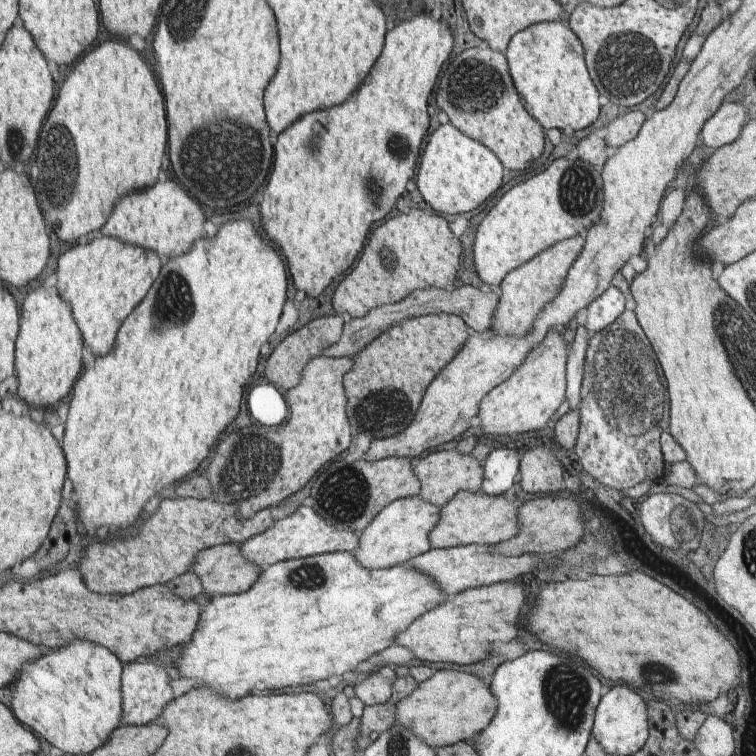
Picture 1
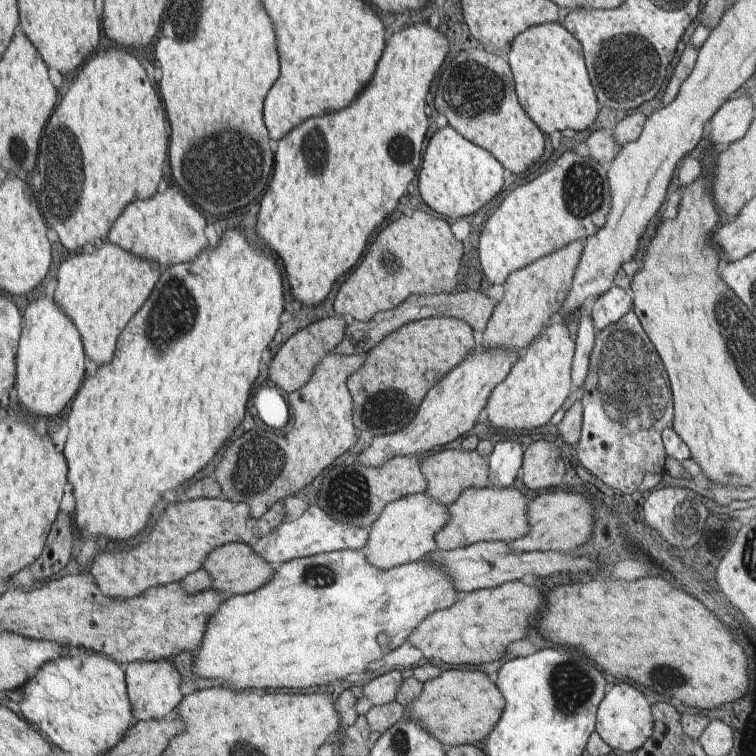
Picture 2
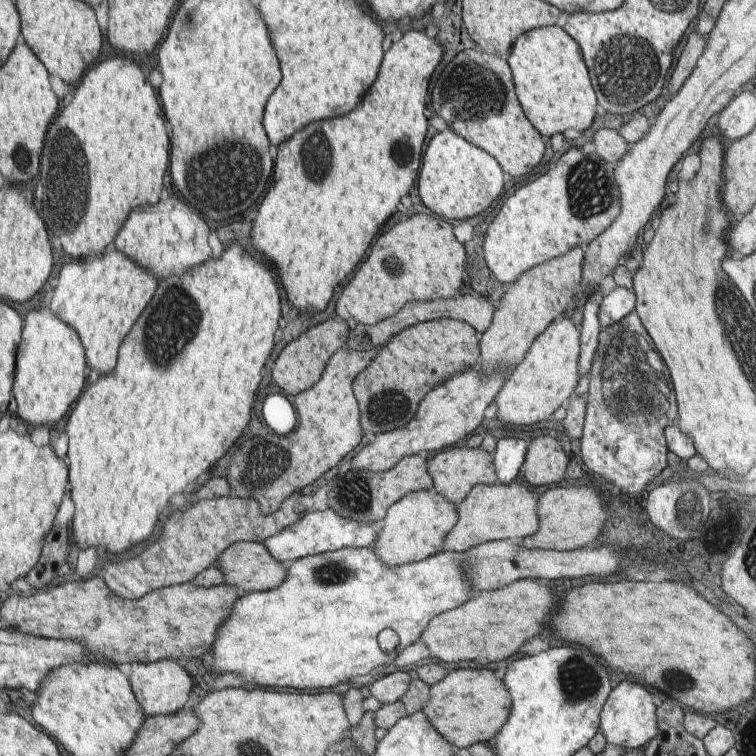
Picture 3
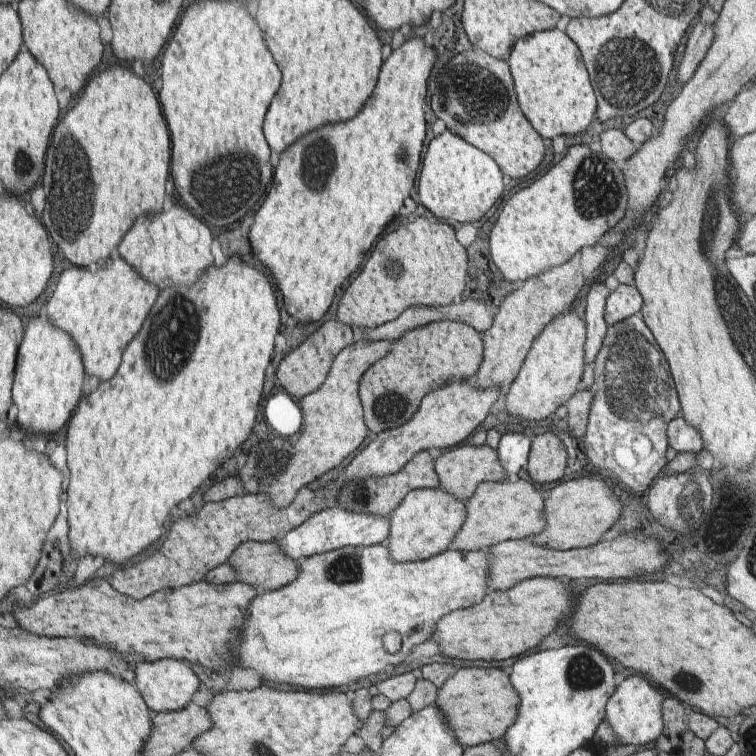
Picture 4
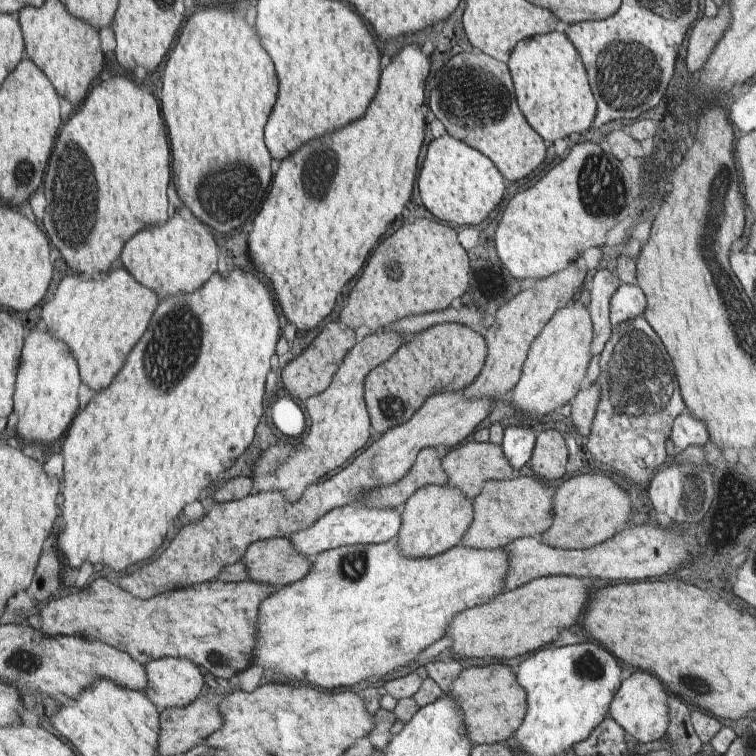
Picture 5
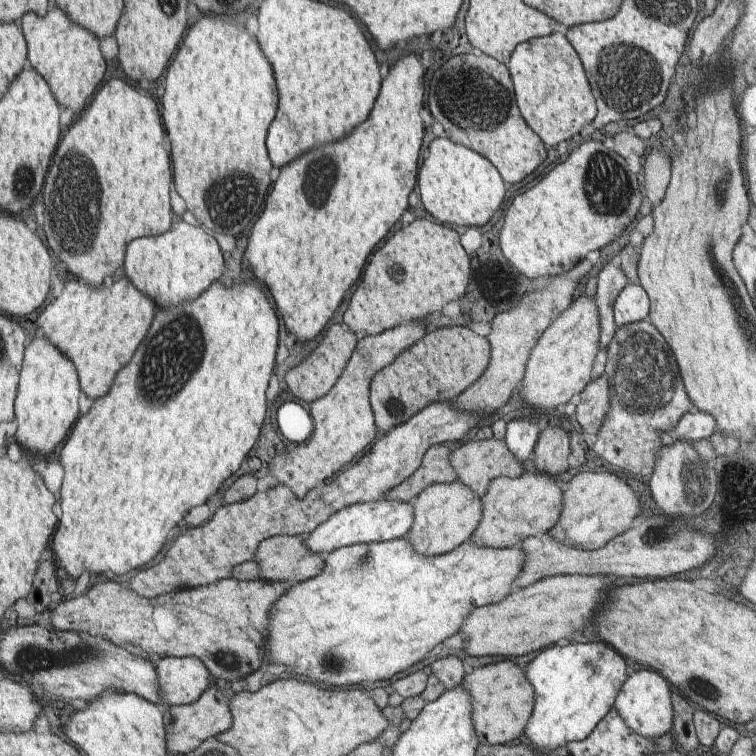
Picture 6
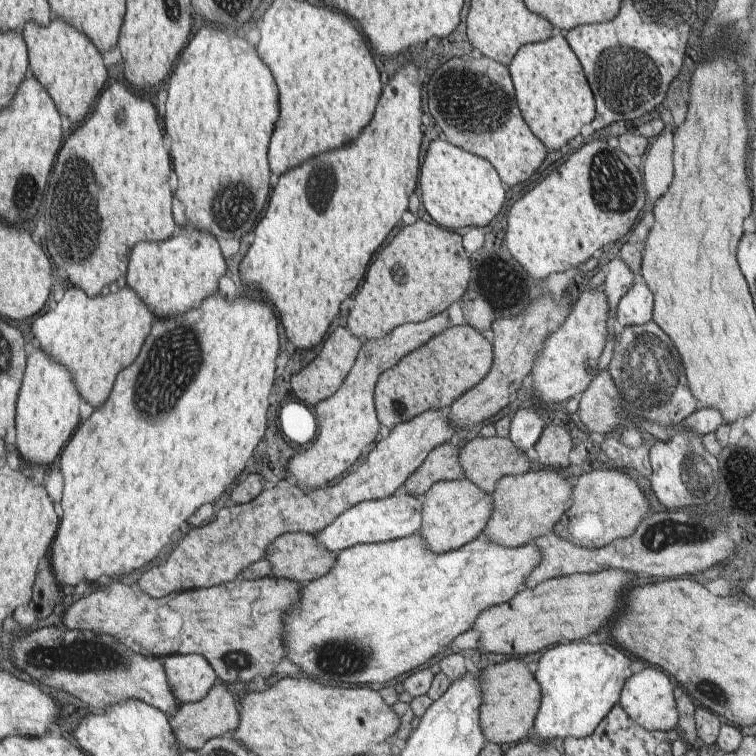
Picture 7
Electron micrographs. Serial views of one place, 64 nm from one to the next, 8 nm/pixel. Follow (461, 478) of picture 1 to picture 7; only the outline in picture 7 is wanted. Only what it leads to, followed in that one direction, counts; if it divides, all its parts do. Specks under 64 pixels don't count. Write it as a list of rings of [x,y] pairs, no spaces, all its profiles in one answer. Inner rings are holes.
[[[479,436],[470,440],[460,449],[460,462],[466,470],[465,478],[486,491],[486,494],[494,492],[502,478],[530,471],[529,462],[532,457],[532,454],[522,452],[510,438],[502,438],[502,436]]]

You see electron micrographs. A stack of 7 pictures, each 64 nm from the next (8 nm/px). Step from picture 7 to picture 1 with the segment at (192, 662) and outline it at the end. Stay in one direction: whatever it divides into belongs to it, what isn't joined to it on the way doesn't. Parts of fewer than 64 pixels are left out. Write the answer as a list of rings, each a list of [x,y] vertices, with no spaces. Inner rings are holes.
[[[154,659],[124,664],[122,695],[125,700],[125,716],[120,726],[143,726],[156,722],[165,712],[166,706],[174,702],[176,697],[169,684],[172,678],[167,671],[163,664]]]

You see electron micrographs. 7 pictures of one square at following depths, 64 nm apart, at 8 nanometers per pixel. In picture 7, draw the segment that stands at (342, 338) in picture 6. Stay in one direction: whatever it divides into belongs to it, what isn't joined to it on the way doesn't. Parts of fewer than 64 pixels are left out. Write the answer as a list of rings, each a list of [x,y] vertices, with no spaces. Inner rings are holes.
[[[338,326],[338,328],[334,328],[334,332],[322,344],[322,348],[320,348],[320,352],[318,352],[314,360],[306,368],[290,378],[292,392],[294,392],[296,400],[305,403],[309,408],[313,408],[318,402],[333,397],[342,388],[346,378],[352,372],[361,348],[362,344],[357,335],[354,335],[348,327]]]

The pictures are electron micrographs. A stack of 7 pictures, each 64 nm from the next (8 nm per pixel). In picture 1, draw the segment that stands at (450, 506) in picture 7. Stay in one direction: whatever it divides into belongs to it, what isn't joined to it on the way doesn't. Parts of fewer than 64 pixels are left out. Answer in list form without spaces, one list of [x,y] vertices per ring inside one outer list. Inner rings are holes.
[[[419,495],[398,499],[386,505],[372,524],[362,531],[361,545],[353,550],[353,554],[357,556],[358,562],[368,569],[386,570],[404,565],[432,548],[429,534],[440,520],[440,508],[420,499]]]

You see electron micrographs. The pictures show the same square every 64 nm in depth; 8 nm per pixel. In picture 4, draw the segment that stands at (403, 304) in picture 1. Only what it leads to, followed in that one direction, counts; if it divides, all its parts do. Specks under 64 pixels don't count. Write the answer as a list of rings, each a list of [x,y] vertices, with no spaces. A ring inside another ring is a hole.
[[[474,296],[462,300],[460,304],[450,303],[446,306],[427,307],[415,305],[408,308],[399,318],[386,322],[384,325],[370,329],[364,327],[360,341],[377,342],[380,340],[394,342],[410,330],[440,321],[460,321],[474,330],[486,332],[493,324],[493,316],[488,312],[488,306],[478,301]]]

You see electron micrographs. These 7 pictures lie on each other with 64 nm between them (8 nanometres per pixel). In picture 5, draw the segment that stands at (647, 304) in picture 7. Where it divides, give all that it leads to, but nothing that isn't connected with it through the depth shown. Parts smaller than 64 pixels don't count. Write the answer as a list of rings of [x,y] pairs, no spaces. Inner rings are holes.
[[[621,283],[611,297],[609,320],[612,326],[617,326],[632,318],[642,316],[646,306],[647,301],[645,295],[637,285]]]

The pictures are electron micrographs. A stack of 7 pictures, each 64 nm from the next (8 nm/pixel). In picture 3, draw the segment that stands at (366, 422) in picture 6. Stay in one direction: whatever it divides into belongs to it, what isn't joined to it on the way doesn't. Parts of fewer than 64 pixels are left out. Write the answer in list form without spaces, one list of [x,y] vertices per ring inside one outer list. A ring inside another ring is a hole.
[[[376,346],[370,350],[354,350],[354,348],[342,348],[330,357],[325,368],[325,373],[316,385],[312,386],[304,393],[298,394],[291,398],[293,406],[298,414],[298,424],[296,428],[286,434],[286,436],[278,436],[278,434],[270,434],[266,438],[250,438],[244,440],[236,450],[230,460],[230,464],[226,466],[226,480],[232,488],[230,496],[238,498],[256,498],[261,503],[261,508],[265,509],[265,504],[271,512],[276,512],[284,498],[288,498],[294,490],[304,488],[306,484],[314,482],[316,478],[320,478],[326,470],[330,470],[332,466],[336,466],[350,450],[354,450],[360,444],[362,438],[362,426],[360,426],[360,410],[352,382],[360,372],[368,368],[372,364],[374,358],[380,354],[383,346]]]

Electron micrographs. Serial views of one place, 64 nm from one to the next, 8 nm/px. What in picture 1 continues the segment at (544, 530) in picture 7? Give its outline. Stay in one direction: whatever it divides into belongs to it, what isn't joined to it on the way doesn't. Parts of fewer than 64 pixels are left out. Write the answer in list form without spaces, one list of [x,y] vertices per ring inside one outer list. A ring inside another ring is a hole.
[[[462,491],[456,494],[441,510],[441,520],[429,534],[433,549],[446,549],[461,545],[494,546],[516,537],[520,532],[518,508],[503,495],[492,496]]]

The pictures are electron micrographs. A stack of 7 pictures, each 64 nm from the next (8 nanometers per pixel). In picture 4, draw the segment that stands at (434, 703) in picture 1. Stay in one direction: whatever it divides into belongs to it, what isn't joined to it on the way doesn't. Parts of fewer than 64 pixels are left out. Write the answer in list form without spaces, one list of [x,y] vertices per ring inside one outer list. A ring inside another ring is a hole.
[[[457,668],[455,673],[438,689],[435,704],[442,706],[449,718],[450,727],[462,747],[492,743],[505,736],[510,726],[517,721],[521,706],[521,695],[513,682],[508,682],[508,674],[498,668]]]

